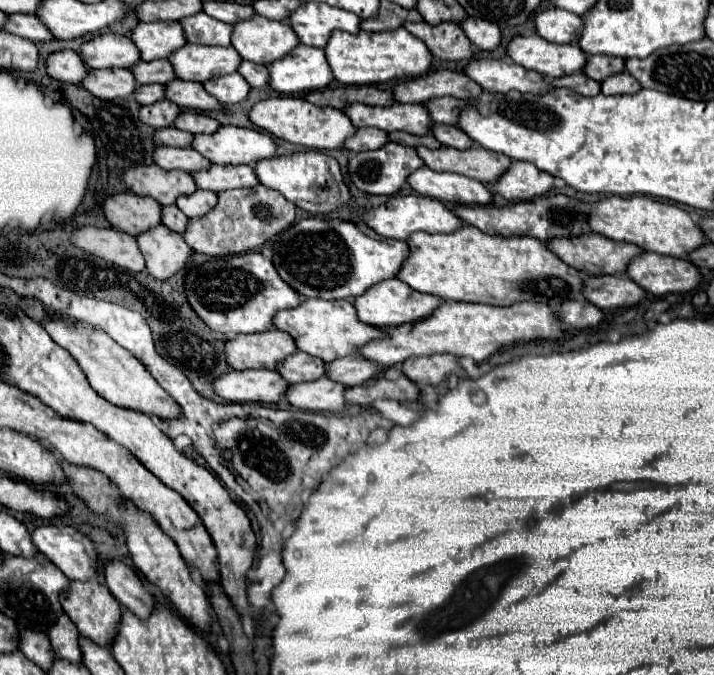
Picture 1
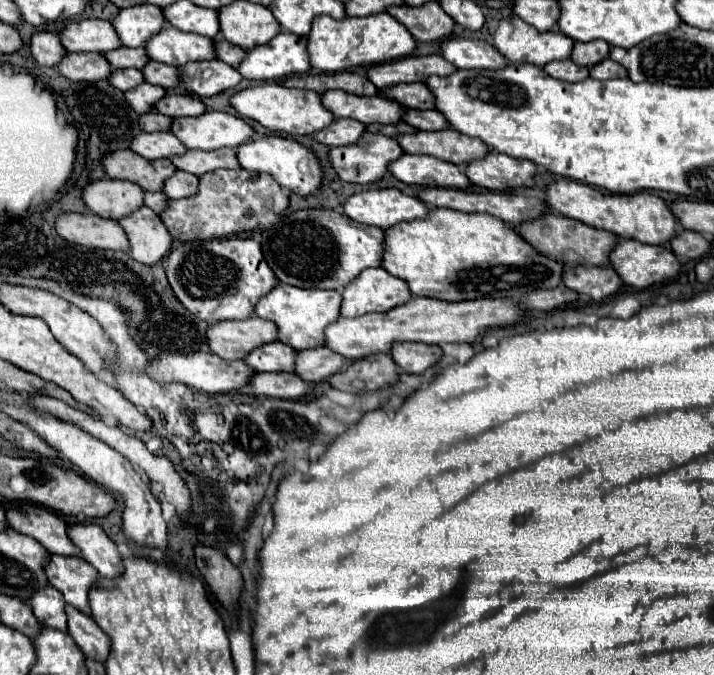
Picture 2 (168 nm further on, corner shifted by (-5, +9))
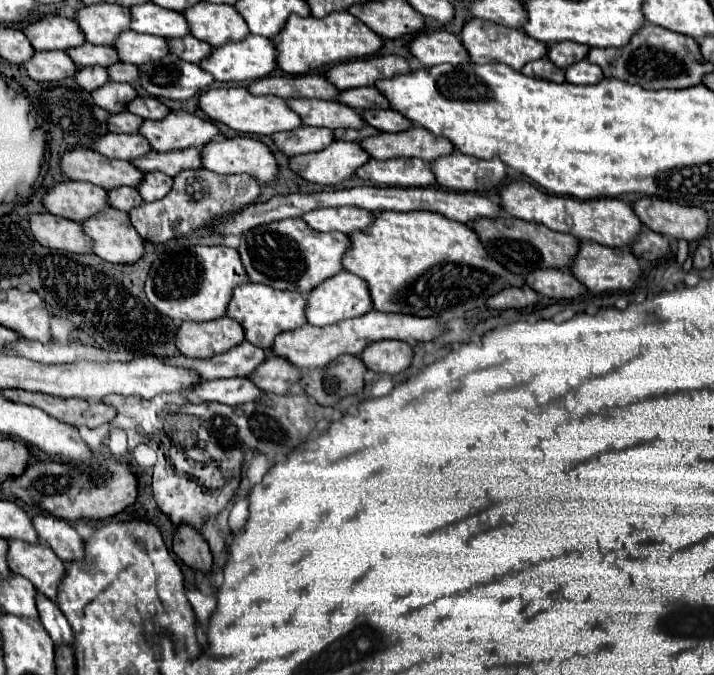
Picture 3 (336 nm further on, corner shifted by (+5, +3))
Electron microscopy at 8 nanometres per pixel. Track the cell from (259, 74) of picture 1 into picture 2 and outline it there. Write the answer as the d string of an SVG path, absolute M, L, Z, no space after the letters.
M214 38L214 40L216 40L216 46L218 46L218 58L236 68L244 58L244 50L240 46L236 46L236 44L226 42L224 38Z

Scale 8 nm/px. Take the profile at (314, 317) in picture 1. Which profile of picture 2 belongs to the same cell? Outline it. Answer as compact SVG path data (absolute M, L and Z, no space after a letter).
M280 282L270 294L264 294L254 308L256 316L270 320L278 328L278 342L292 346L294 350L316 348L324 344L324 328L334 322L340 314L342 296L338 290L302 290L296 286L286 286Z

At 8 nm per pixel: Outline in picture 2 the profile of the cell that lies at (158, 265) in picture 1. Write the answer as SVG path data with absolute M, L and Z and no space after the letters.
M146 206L134 210L134 214L128 214L126 218L120 218L118 224L128 236L130 258L142 264L156 264L172 248L172 236L166 226L162 226L158 214Z

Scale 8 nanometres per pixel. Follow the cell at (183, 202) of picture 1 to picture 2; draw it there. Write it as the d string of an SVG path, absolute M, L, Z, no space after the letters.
M176 172L166 180L166 188L162 188L168 198L188 198L198 190L198 178L188 172Z

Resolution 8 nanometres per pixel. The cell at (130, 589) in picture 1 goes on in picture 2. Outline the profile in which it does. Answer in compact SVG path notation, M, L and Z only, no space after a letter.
M92 522L68 524L68 536L78 548L80 556L90 562L100 576L112 578L122 570L122 560L118 556L116 544L104 534L104 530Z

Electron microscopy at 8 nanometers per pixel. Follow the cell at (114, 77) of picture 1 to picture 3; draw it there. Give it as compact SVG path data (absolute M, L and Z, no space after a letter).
M36 52L24 68L36 82L56 82L78 72L76 62L66 52Z

